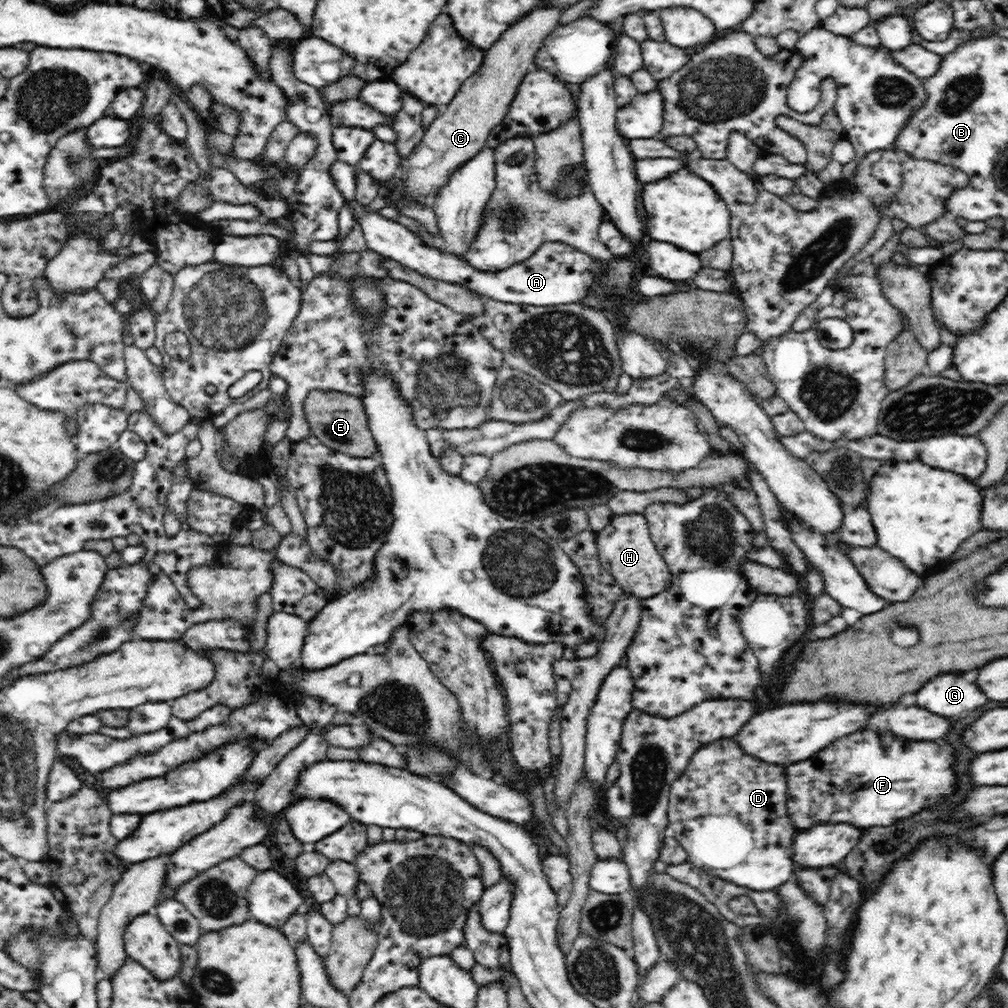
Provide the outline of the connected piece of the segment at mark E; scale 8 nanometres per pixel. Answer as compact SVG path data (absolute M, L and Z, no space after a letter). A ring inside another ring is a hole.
M314 390L303 402L303 413L310 435L316 437L324 446L353 457L375 456L376 441L372 439L372 432L368 429L363 401L358 397L338 391Z

